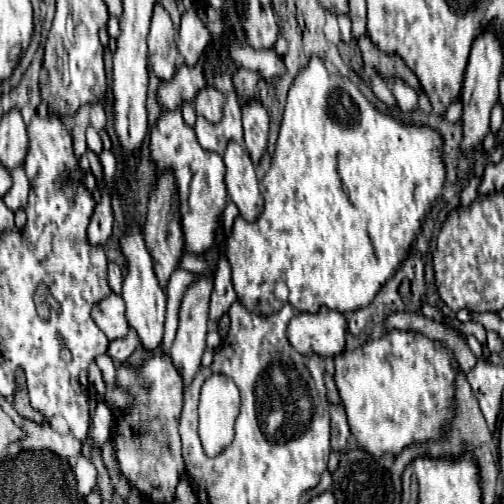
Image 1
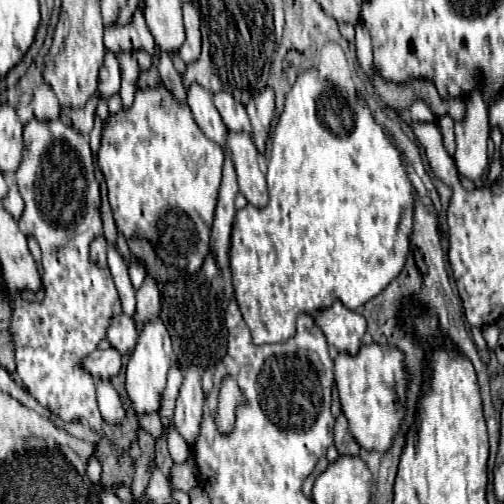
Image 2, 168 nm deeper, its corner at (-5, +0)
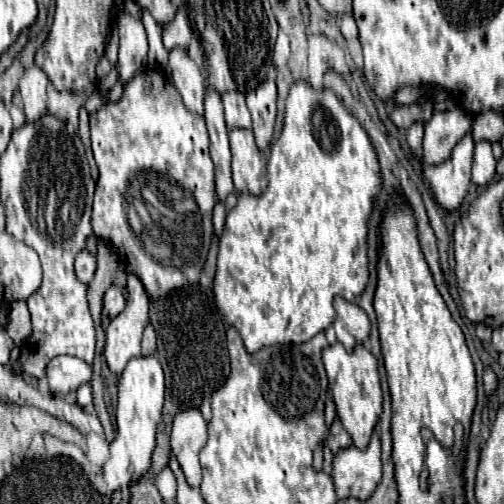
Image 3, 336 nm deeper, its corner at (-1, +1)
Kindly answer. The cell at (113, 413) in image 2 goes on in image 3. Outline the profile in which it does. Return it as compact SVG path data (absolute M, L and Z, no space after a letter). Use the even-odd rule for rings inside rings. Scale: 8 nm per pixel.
M85 384L77 390L77 402L79 406L83 406L87 412L93 412L93 390L91 384Z

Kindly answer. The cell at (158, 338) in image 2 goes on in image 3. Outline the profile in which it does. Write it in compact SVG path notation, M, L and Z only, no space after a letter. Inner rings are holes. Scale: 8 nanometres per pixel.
M157 354L131 358L119 376L119 404L117 404L117 438L109 446L109 458L103 464L105 492L111 494L117 488L127 488L133 478L149 474L151 454L155 448L155 430L161 420L165 398L165 376Z

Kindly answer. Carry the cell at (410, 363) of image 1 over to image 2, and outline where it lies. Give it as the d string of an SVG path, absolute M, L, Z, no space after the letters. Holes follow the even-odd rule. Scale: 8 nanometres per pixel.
M369 343L363 345L355 357L345 353L339 353L335 357L335 385L343 405L343 413L349 421L351 435L363 449L385 453L391 447L391 441L403 419L401 405L405 403L405 377L403 355L395 347Z

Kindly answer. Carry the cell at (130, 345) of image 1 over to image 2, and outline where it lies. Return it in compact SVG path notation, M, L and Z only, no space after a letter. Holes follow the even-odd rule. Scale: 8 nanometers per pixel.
M113 347L105 351L97 349L89 357L81 359L81 367L93 379L113 379L121 371L121 355Z

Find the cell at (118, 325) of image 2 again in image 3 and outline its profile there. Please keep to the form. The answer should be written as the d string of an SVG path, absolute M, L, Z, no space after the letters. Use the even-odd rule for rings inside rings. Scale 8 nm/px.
M127 272L126 289L129 290L127 308L107 326L107 344L103 352L113 374L121 374L129 358L141 354L139 344L145 322L149 320L149 296L133 272Z

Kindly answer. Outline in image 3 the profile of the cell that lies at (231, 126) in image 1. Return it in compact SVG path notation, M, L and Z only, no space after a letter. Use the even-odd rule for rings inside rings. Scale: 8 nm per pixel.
M171 50L167 74L171 76L175 88L179 90L185 108L193 114L203 116L205 112L203 102L205 102L207 86L205 86L199 66L187 56L185 50Z

